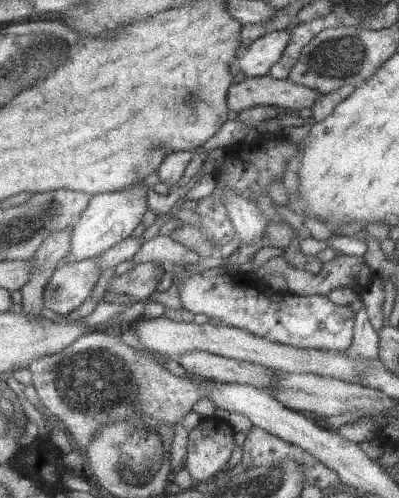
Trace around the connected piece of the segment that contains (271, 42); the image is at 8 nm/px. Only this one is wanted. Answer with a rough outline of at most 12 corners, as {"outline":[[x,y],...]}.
{"outline":[[286,28],[256,38],[238,56],[246,77],[269,75],[288,47]]}

